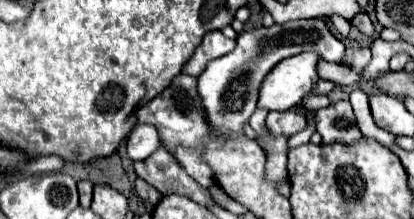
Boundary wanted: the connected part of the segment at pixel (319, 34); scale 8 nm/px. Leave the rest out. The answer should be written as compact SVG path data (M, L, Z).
M322 18L292 20L286 24L274 24L270 28L254 28L238 34L238 46L220 58L208 62L206 70L198 76L198 94L206 112L206 120L222 140L232 140L244 132L248 118L256 110L258 90L264 76L280 60L296 56L300 52L316 52L322 60L340 62L344 56L344 44L330 32Z

